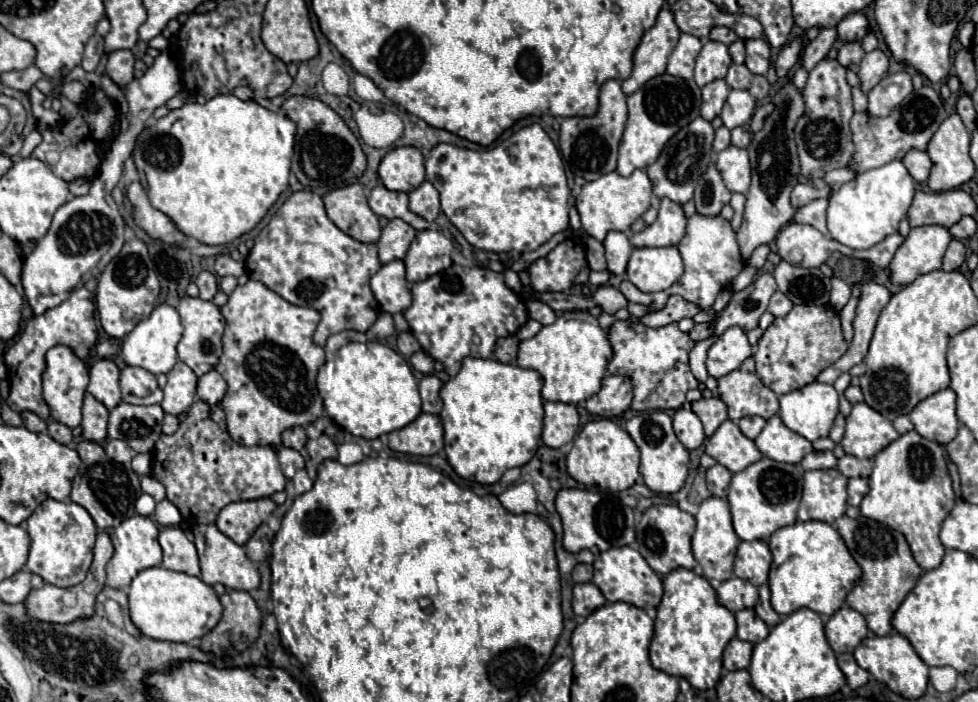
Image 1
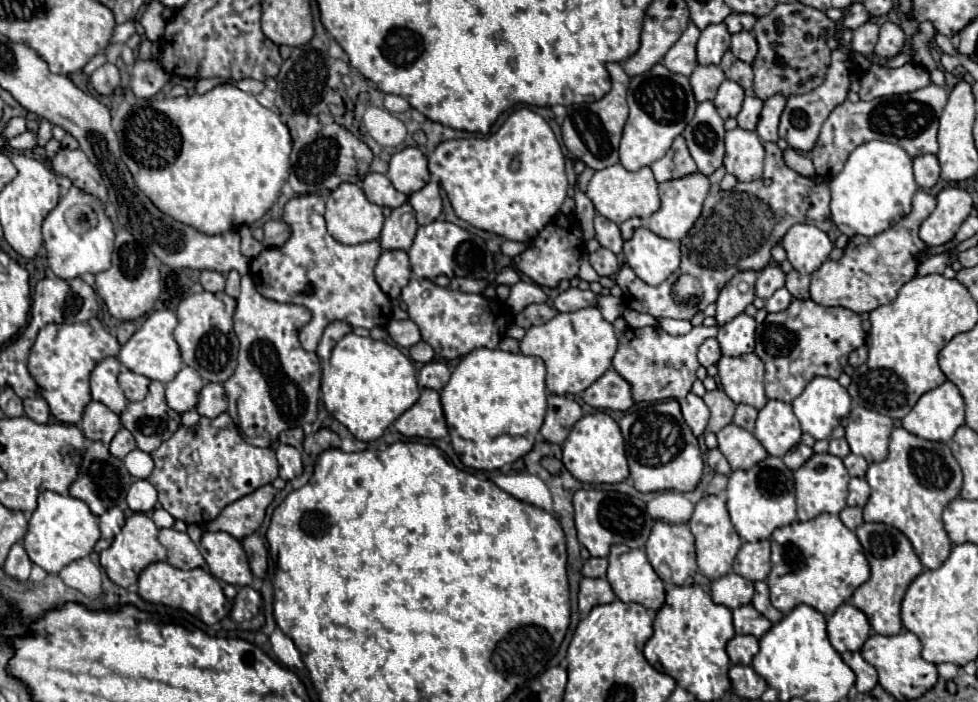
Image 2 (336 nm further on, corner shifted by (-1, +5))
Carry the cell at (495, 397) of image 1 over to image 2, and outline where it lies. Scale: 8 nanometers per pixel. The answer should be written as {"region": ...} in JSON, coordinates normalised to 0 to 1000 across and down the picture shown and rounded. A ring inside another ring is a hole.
{"region":[[[488,496],[471,510],[467,524],[463,527],[461,541],[451,556],[451,575],[459,607],[463,641],[475,664],[486,670],[508,670],[516,661],[525,661],[545,638],[549,615],[555,604],[555,593],[559,584],[557,519],[549,507],[514,501],[510,496]]]}

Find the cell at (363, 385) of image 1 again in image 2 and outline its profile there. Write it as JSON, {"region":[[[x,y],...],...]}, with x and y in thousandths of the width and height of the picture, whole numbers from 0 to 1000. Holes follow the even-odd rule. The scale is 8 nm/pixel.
{"region":[[[361,473],[353,476],[340,496],[336,527],[329,533],[328,558],[334,587],[371,630],[385,627],[394,610],[418,584],[429,564],[421,513],[392,484],[365,479]]]}

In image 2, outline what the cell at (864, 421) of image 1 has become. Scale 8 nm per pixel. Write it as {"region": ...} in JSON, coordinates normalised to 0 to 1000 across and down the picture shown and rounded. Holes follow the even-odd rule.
{"region":[[[872,581],[864,624],[872,647],[882,650],[887,658],[901,658],[907,652],[911,613],[913,598],[909,593],[887,581]]]}

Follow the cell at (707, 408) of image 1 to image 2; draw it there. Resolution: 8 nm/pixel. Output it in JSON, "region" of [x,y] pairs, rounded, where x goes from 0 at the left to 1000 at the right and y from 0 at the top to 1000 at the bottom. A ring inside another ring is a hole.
{"region":[[[731,553],[731,556],[723,558],[719,564],[719,573],[727,584],[727,595],[725,595],[725,604],[723,604],[725,615],[733,618],[739,607],[747,604],[749,590],[752,590],[752,573],[737,553]]]}

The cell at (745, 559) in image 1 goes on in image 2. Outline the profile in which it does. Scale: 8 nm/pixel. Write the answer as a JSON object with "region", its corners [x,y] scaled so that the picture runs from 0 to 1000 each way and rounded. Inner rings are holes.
{"region":[[[778,769],[778,772],[770,772],[770,775],[762,772],[752,795],[749,815],[768,826],[768,829],[782,826],[788,812],[786,792],[788,792],[786,769]]]}

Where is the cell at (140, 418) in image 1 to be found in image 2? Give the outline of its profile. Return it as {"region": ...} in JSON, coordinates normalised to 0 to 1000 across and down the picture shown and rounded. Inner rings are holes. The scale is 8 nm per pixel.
{"region":[[[154,544],[152,561],[144,573],[132,573],[124,601],[138,621],[142,641],[156,644],[185,607],[185,590],[171,578],[167,544]]]}

